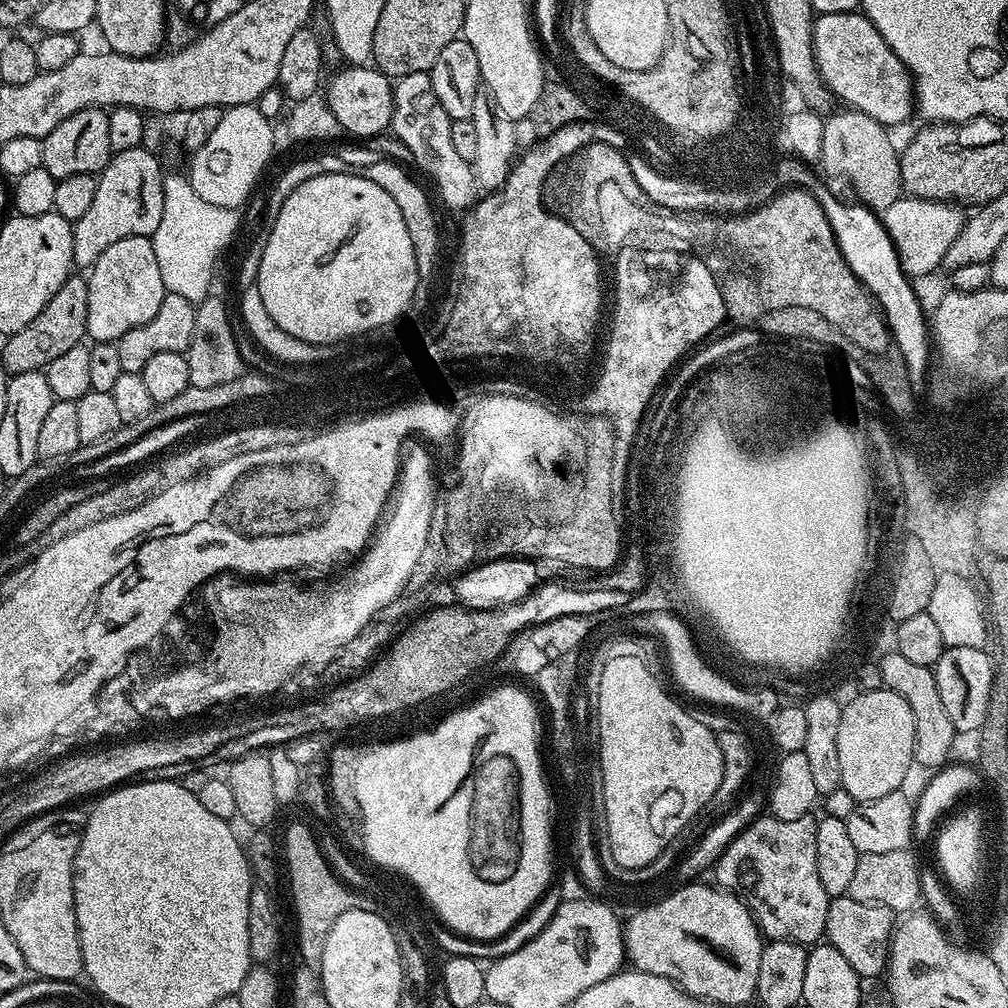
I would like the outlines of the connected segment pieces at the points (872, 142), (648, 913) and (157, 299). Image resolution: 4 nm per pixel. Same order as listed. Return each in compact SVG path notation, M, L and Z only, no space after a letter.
M851 106L843 110L845 112L836 112L832 117L829 115L824 121L819 167L829 177L845 180L856 191L855 199L859 203L873 210L883 210L902 195L898 148L888 137L889 129L874 122L870 114L862 114Z
M704 882L685 883L677 892L662 897L657 904L648 904L638 909L626 920L623 929L627 963L635 971L658 974L673 980L680 991L709 1005L753 1003L758 982L758 962L762 962L765 945L760 928L747 904L737 893L711 883L700 883Z
M135 236L114 242L114 246L102 250L102 258L92 264L86 279L86 336L89 341L98 344L118 341L126 330L150 322L150 318L158 314L158 306L162 306L165 294L162 270L158 270L158 258L154 258L154 246L149 237Z

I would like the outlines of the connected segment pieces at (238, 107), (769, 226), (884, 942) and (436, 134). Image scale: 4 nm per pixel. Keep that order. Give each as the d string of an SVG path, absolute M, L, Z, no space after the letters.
M233 104L225 110L214 134L206 138L206 146L199 148L191 157L190 179L198 198L206 198L206 202L214 206L243 209L268 159L274 156L272 127L273 121L267 120L255 104Z
M786 188L767 200L761 208L753 208L739 216L727 216L727 222L728 224L716 224L714 279L720 287L729 321L742 323L746 328L756 328L759 317L772 308L808 304L808 307L816 308L834 322L848 326L848 330L858 334L882 334L882 330L888 330L884 313L869 296L868 289L854 274L854 270L850 270L834 238L834 230L830 230L830 222L826 222L826 214L822 214L822 206L814 202L810 193L803 192L800 188Z
M843 895L831 897L828 901L828 909L826 910L826 926L824 927L824 936L827 943L834 946L834 950L838 950L838 954L842 954L842 958L846 958L846 962L850 962L850 966L854 966L854 970L862 977L876 976L885 971L888 967L888 958L890 955L890 945L892 942L892 933L898 923L897 913L891 908L882 906L881 904L871 904L870 902L858 902L853 896Z
M431 72L406 74L393 83L391 135L396 135L416 155L417 166L428 171L428 176L436 183L445 206L463 213L476 203L478 189L471 163L454 151L450 135L452 121L446 110L442 110L438 94L434 94Z

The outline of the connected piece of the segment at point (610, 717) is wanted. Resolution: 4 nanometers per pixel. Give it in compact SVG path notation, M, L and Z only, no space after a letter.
M634 659L612 660L608 664L607 672L604 672L603 684L598 689L596 705L596 735L599 737L599 762L601 768L600 788L604 792L604 810L602 819L604 819L604 828L608 831L606 843L610 848L614 861L618 866L626 868L640 868L658 858L658 854L666 849L670 840L687 829L692 824L691 820L703 810L709 803L710 805L716 799L716 791L722 782L724 773L724 763L722 762L722 750L718 750L716 741L716 732L708 729L705 721L698 721L691 711L683 708L678 701L672 700L672 696L666 690L663 683L652 684L652 676L644 672L644 667Z

